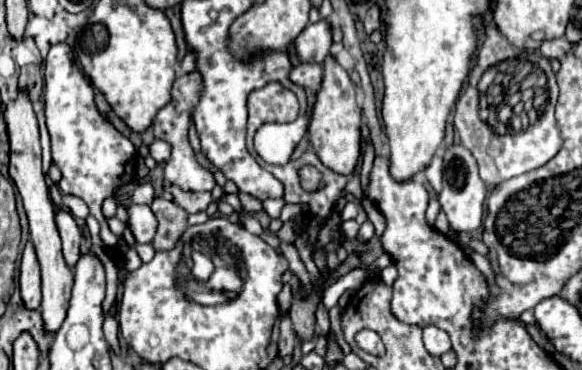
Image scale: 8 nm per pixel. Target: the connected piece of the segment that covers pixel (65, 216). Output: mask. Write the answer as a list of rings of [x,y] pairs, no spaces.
[[[57,210],[55,214],[55,222],[63,240],[63,258],[67,262],[67,266],[75,266],[81,252],[79,252],[79,244],[81,244],[81,230],[77,228],[73,216],[67,210]]]

